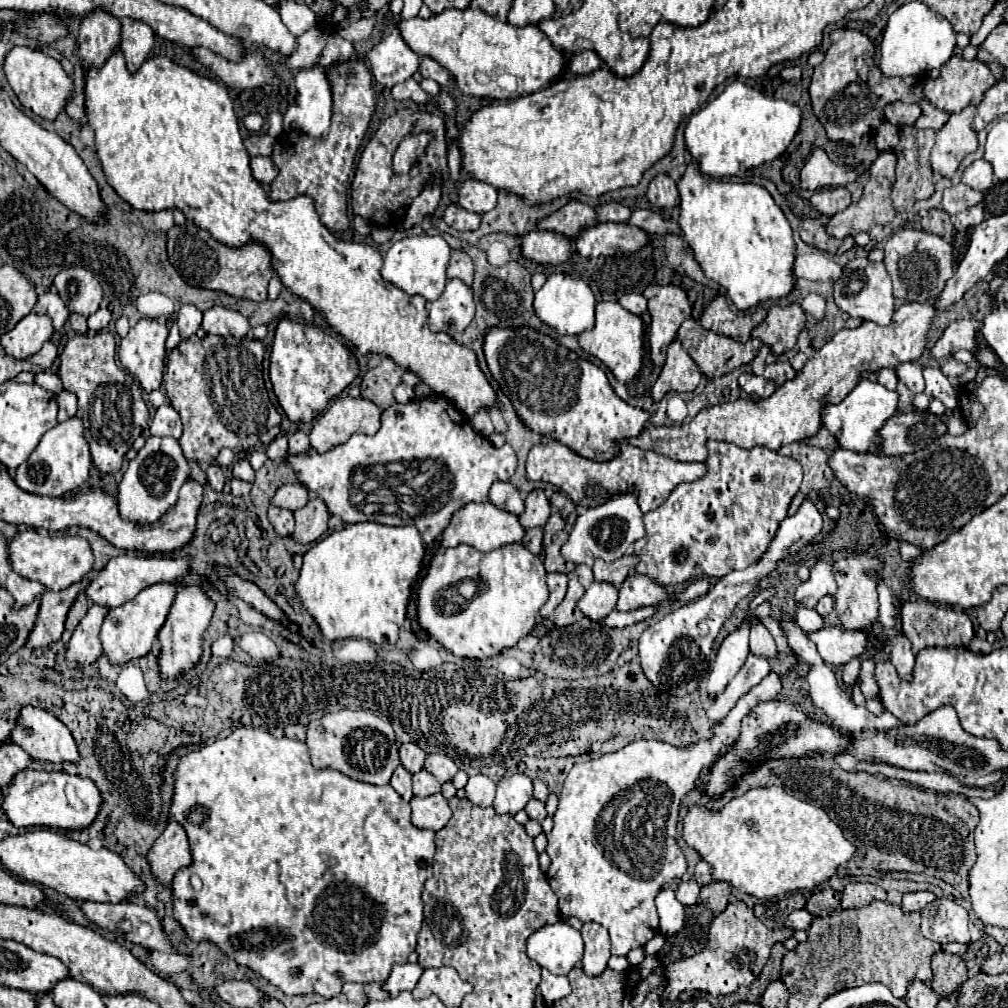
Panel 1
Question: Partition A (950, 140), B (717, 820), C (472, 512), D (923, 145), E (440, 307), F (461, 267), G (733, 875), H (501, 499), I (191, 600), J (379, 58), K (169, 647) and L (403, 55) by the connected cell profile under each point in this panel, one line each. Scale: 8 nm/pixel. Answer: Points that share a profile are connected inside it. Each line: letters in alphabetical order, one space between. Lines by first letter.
A
B G
C
D
E
F
H
I K
J L

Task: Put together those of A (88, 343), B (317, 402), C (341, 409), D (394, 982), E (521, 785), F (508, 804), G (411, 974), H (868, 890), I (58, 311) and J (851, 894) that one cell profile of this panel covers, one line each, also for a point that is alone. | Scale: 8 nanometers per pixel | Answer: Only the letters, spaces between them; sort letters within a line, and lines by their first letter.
A
B
C
D G
E F
H J
I

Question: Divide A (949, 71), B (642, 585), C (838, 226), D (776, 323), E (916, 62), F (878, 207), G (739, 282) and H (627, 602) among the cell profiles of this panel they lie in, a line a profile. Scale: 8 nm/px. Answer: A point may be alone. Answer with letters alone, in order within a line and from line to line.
A
B H
C F
D
E
G

